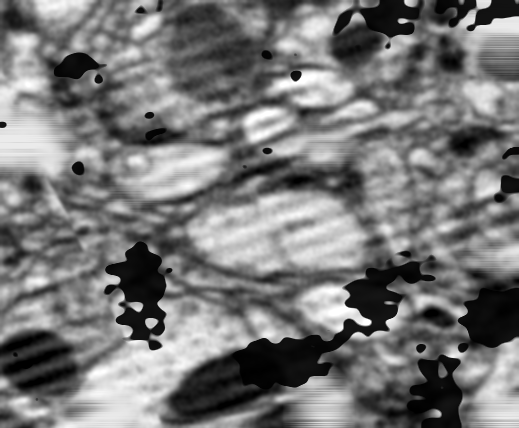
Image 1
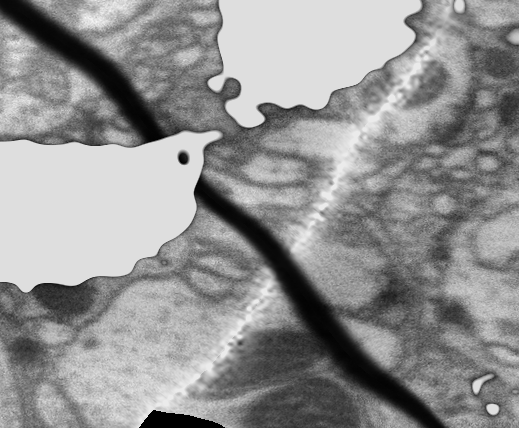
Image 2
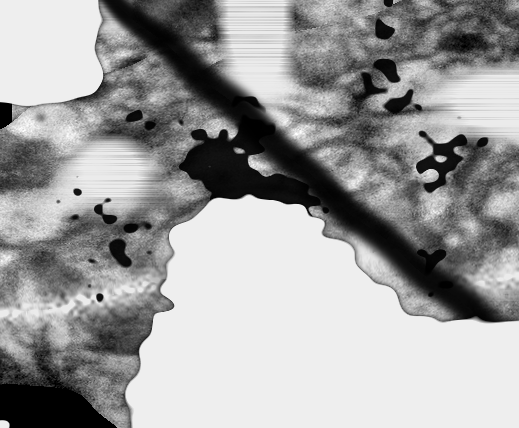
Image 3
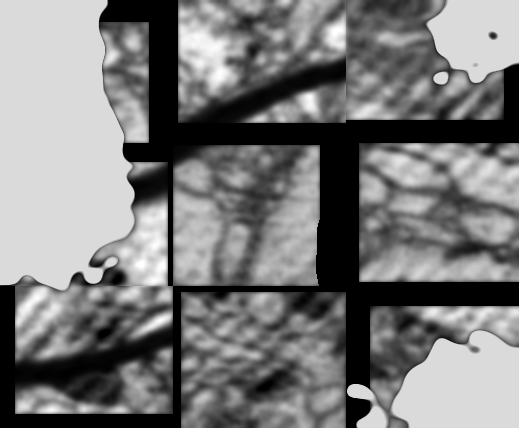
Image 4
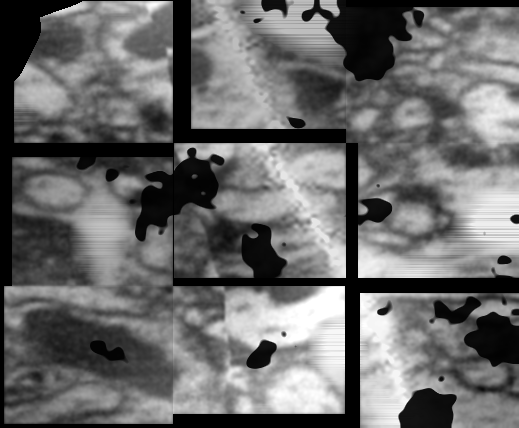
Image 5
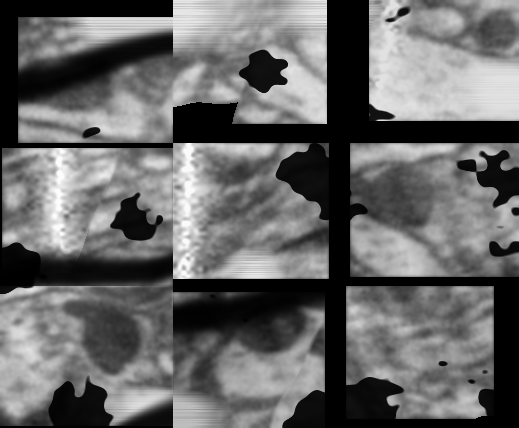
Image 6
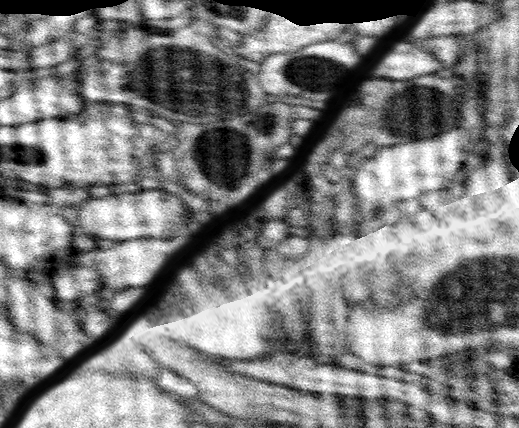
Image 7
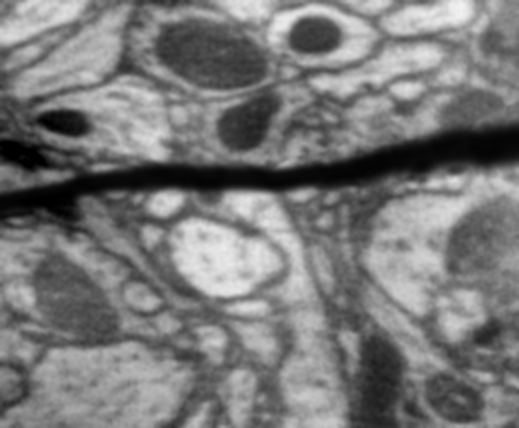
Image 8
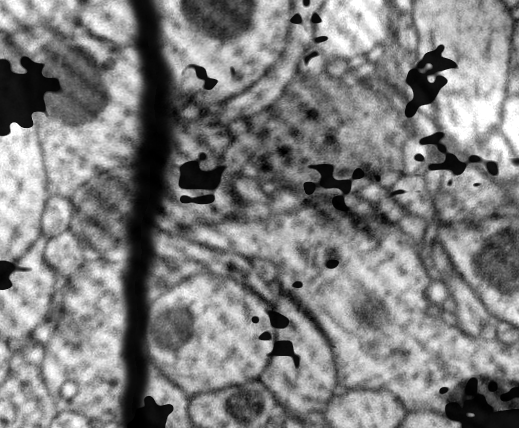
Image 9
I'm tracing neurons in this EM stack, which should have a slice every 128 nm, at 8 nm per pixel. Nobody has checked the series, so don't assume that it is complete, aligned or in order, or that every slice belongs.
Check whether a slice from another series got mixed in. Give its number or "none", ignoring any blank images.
9

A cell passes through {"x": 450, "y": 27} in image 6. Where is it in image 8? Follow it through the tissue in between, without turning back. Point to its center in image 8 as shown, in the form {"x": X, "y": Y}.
{"x": 141, "y": 296}

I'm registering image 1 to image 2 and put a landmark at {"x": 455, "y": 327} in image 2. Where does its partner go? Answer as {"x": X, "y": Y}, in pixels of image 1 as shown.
{"x": 431, "y": 286}

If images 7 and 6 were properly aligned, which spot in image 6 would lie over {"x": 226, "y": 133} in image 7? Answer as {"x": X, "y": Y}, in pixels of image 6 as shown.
{"x": 102, "y": 322}

